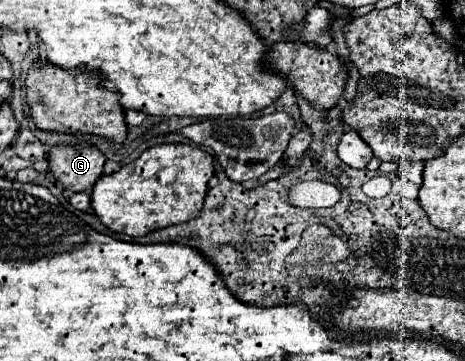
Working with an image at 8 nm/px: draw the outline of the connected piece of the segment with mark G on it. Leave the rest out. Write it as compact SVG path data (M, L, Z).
M55 145L47 151L51 175L69 191L87 191L103 173L105 155L95 145Z

